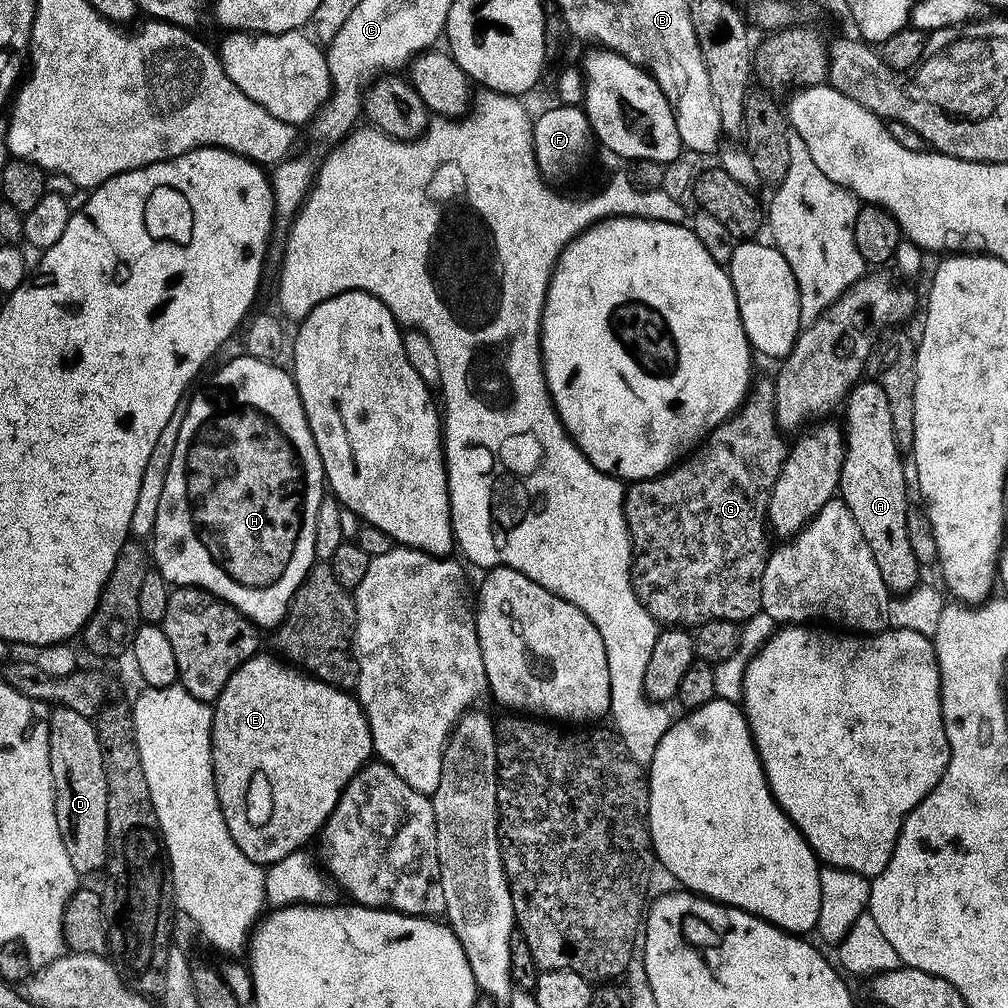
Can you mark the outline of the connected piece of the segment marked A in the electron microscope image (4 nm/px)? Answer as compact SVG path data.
M879 382L864 383L857 383L846 397L848 424L838 496L850 514L854 514L854 522L858 522L858 530L862 530L866 546L870 546L870 554L874 554L878 570L882 570L882 582L886 582L889 593L903 594L922 580L922 565L915 557L906 534L910 480L904 477L904 464L900 461L902 448L894 438L894 422L890 422L886 390L882 390Z

